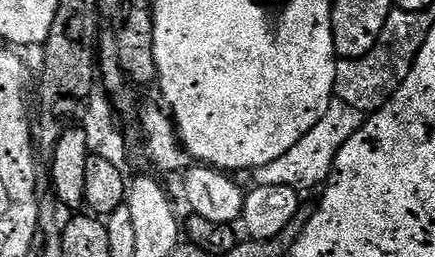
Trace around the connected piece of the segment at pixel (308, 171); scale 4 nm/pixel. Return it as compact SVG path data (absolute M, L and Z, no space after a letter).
M340 102L330 104L327 114L323 114L317 125L307 134L303 134L303 138L299 138L299 142L295 142L295 146L291 146L291 150L283 154L283 158L275 158L275 162L256 169L256 183L261 186L279 184L298 190L313 188L316 184L324 185L334 171L339 150L345 145L347 138L351 138L351 134L361 128L362 123L363 114L359 110Z

